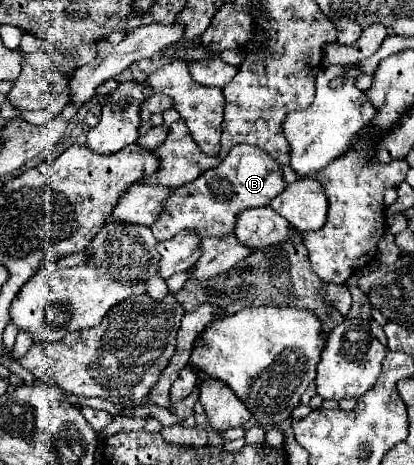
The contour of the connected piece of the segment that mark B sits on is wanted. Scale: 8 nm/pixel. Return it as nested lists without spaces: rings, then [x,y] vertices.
[[[234,145],[218,167],[202,173],[198,179],[194,179],[194,183],[172,189],[170,197],[164,201],[158,221],[150,225],[150,229],[158,241],[166,241],[180,231],[196,233],[200,239],[224,239],[234,233],[236,219],[242,211],[270,205],[270,201],[280,195],[284,187],[286,183],[282,179],[280,165],[270,155],[254,145]]]

